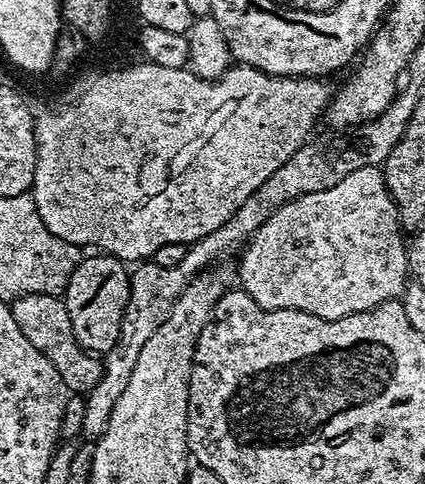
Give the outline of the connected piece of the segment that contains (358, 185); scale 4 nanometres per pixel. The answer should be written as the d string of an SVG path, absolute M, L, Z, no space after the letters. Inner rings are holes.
M362 167L361 169L353 169L345 177L341 177L341 181L337 181L333 185L329 185L329 189L321 189L317 193L305 193L301 197L297 197L293 201L289 201L285 205L281 205L281 209L277 209L277 213L273 213L273 217L269 217L257 228L255 234L251 237L251 242L246 247L242 248L241 256L243 260L239 263L239 275L237 271L237 279L241 282L241 289L245 293L249 293L249 297L253 297L253 301L257 301L257 305L261 305L265 309L297 309L298 311L304 311L305 313L313 313L313 317L321 317L322 319L340 319L341 317L349 317L353 313L358 311L368 311L373 309L377 305L381 305L386 299L399 299L403 294L404 287L409 282L409 272L407 269L407 243L405 242L405 232L399 221L399 207L393 201L393 197L389 193L389 189L385 185L383 180L383 172L379 167Z

